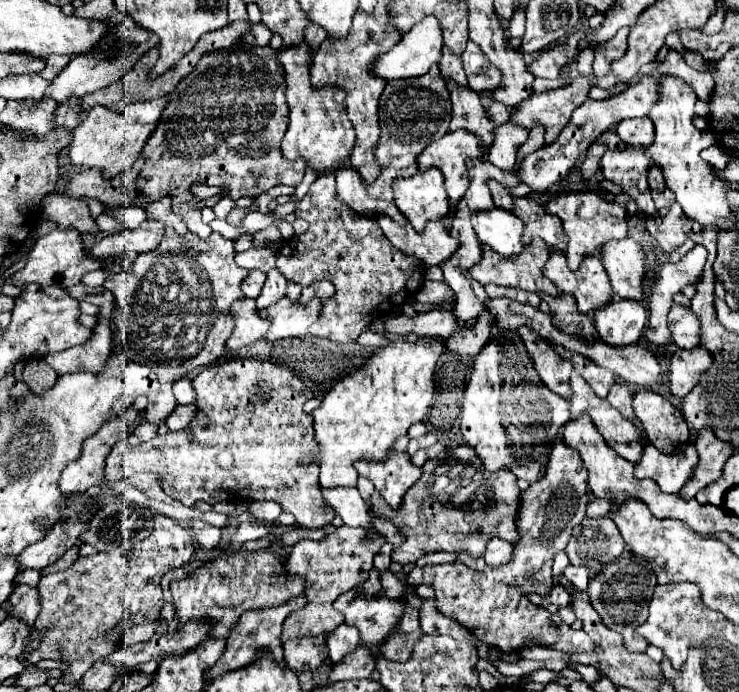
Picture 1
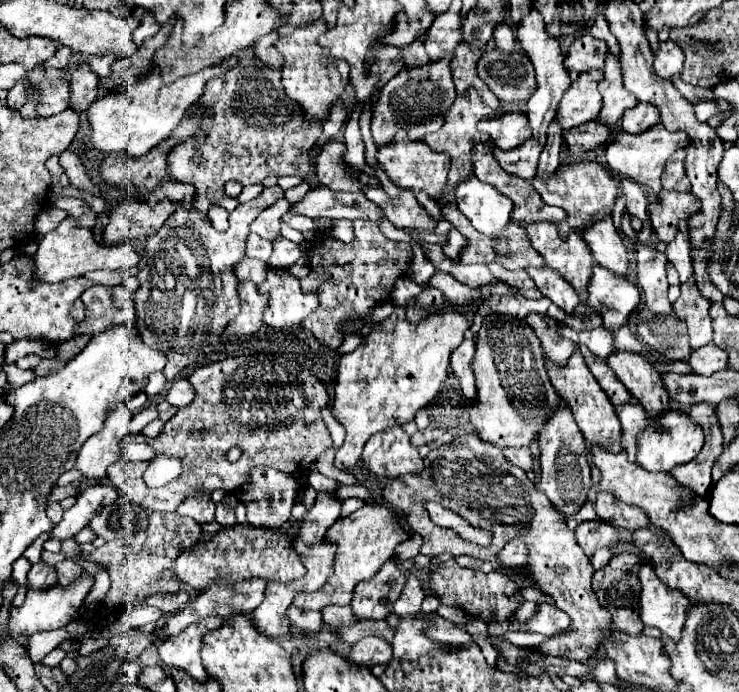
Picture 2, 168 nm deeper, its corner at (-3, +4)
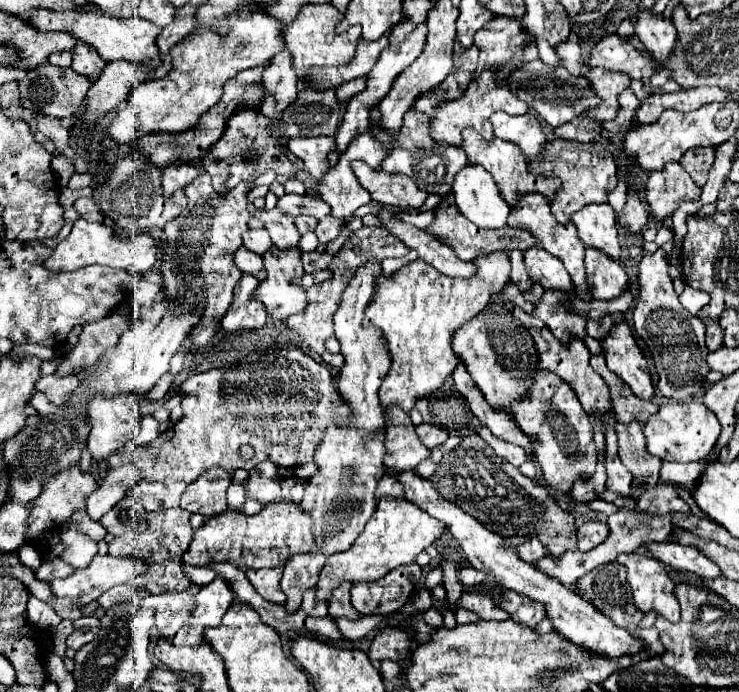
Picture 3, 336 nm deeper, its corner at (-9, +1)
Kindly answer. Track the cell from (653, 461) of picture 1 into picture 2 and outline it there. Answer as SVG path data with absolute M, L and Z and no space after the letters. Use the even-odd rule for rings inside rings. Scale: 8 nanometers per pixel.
M669 410L659 418L661 430L657 432L655 424L647 424L643 434L637 436L637 464L647 472L671 472L675 466L691 462L703 448L701 426L689 420L687 414L679 410Z

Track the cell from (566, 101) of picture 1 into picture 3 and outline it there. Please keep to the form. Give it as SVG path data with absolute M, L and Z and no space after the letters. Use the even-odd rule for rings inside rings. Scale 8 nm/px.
M595 67L585 75L591 81L591 89L603 99L603 105L589 111L587 117L591 119L615 119L619 111L619 95L629 87L629 75L617 73L617 71L607 71L603 67Z

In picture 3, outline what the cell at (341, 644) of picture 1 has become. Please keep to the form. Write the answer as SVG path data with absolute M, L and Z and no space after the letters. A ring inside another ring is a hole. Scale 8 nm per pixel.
M341 583L329 597L329 615L333 617L347 617L347 619L357 619L359 611L349 601L349 587L351 583Z

